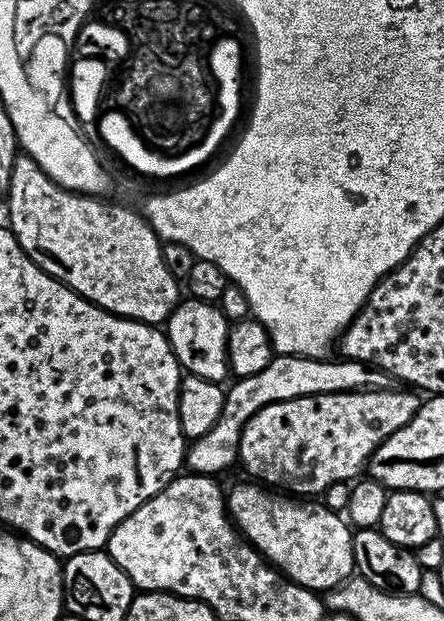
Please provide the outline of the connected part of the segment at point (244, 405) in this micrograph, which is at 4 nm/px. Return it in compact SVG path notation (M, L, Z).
M278 353L270 360L270 364L260 373L252 377L244 377L235 382L234 388L226 391L226 404L222 407L222 416L208 433L193 440L189 444L185 466L191 472L217 476L217 471L239 462L238 446L242 430L248 420L262 407L270 403L279 403L281 399L295 399L297 395L334 395L338 391L360 391L366 388L378 389L383 386L383 372L371 369L359 359L339 358L339 363L333 363L326 357L303 357L298 353Z

